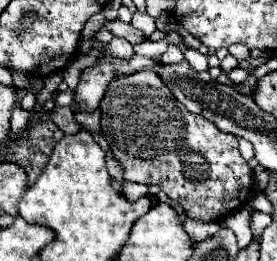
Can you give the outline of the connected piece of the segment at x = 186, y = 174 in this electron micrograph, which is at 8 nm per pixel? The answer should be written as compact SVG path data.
M140 70L128 76L116 76L100 102L102 134L110 142L114 158L124 168L124 180L140 184L156 184L160 190L182 206L188 218L200 222L220 222L232 210L244 206L252 194L252 168L238 152L238 138L220 132L204 116L188 112L164 86L154 70Z

